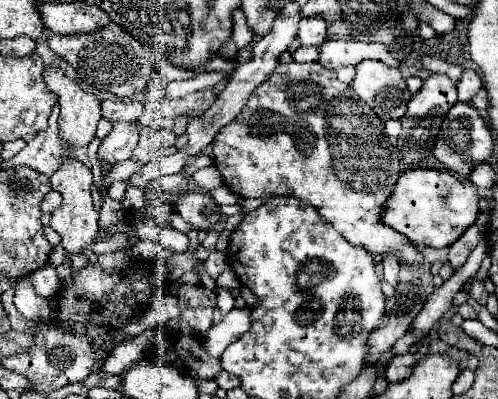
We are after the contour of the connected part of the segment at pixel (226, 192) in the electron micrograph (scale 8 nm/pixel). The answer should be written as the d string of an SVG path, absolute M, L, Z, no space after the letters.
M225 184L210 191L210 194L218 205L234 205L237 204L239 200L238 196L230 192L230 189Z

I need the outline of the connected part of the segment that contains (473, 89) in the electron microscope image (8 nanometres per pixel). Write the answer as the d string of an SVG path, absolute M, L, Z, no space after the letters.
M464 70L456 88L458 88L458 100L460 102L470 102L474 98L474 94L482 88L482 80L474 70Z

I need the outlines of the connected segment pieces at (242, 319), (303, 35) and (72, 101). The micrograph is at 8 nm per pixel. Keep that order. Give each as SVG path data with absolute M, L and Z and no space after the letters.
M234 308L228 312L228 316L222 318L220 324L212 326L204 334L204 346L210 356L222 356L222 352L238 340L244 332L248 332L248 326L252 326L252 314L250 308Z
M310 16L300 20L298 38L304 46L320 46L326 40L326 24L322 16Z
M44 66L44 82L46 86L58 94L58 102L60 102L60 138L62 144L66 148L80 148L90 144L90 140L96 134L96 124L100 120L100 100L94 94L84 92L74 80L70 80L68 76L64 76L64 72L56 66Z

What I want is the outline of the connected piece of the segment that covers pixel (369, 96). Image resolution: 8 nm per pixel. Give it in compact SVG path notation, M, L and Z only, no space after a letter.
M362 60L350 86L382 120L402 118L412 98L400 70L378 60Z

